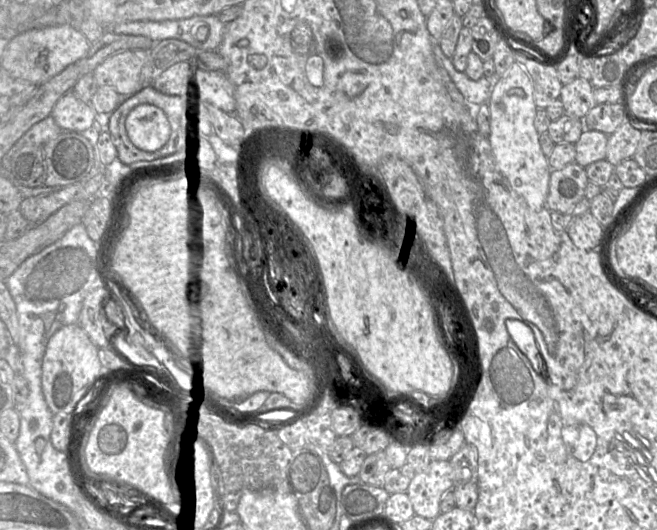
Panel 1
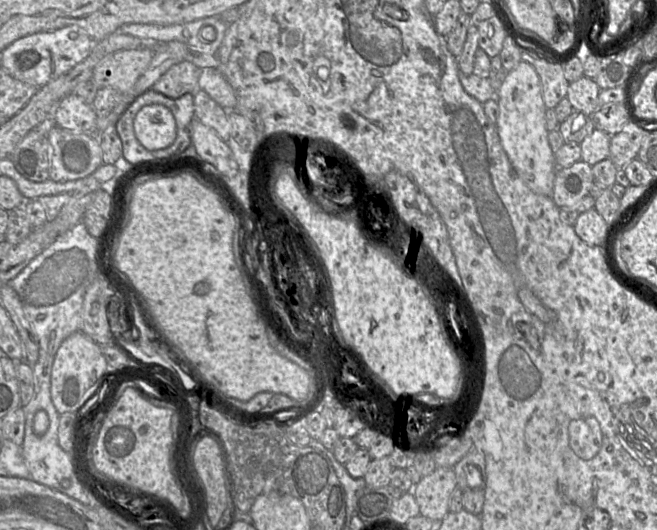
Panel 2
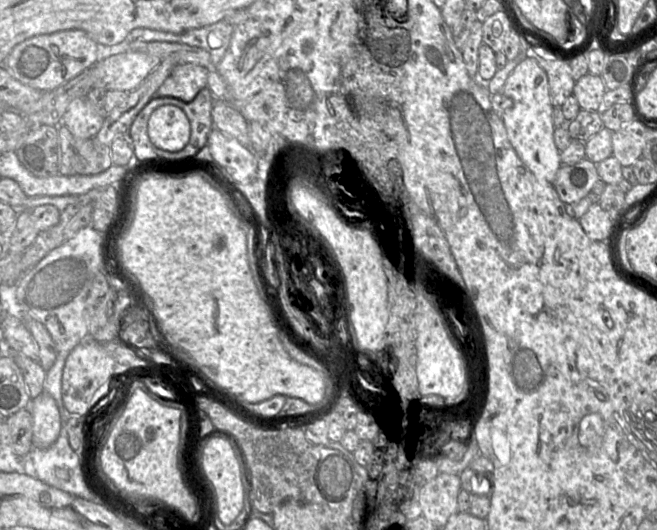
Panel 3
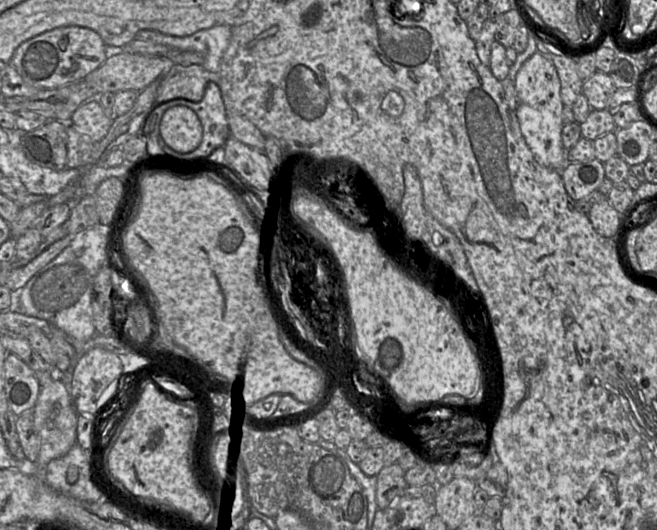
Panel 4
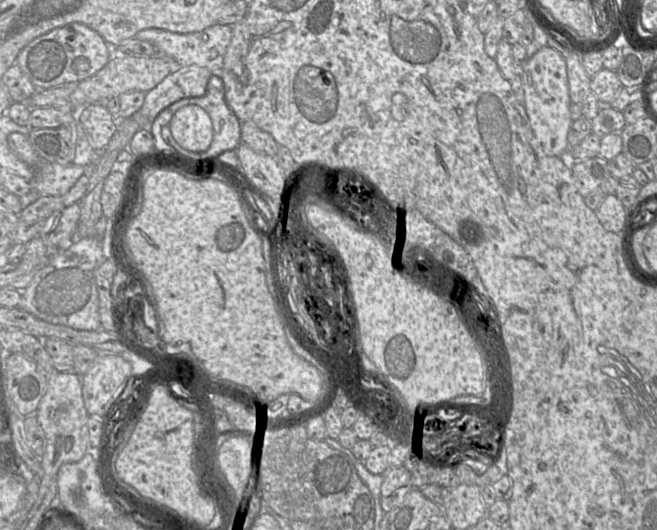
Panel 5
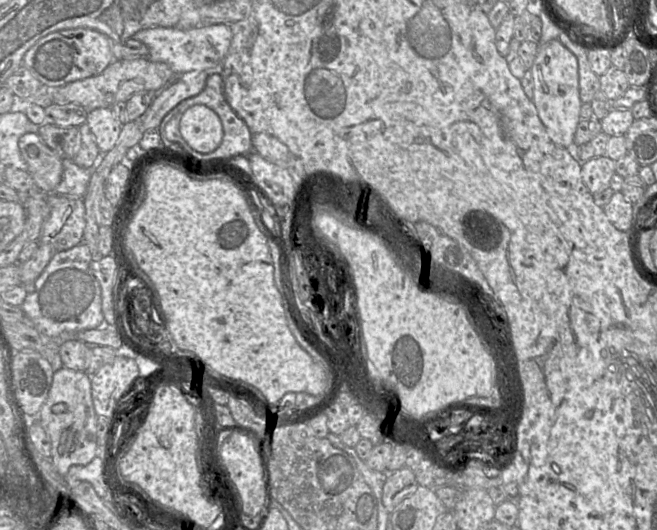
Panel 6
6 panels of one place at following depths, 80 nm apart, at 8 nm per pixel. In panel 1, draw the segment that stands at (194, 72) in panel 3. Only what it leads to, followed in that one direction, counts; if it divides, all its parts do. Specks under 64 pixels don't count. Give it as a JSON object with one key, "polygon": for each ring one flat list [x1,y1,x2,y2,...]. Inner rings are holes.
{"polygon":[[178,62,161,73,151,86,167,96,179,96,192,86,194,68,189,62]]}

